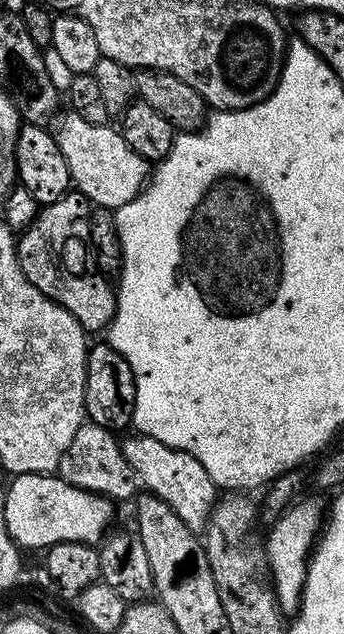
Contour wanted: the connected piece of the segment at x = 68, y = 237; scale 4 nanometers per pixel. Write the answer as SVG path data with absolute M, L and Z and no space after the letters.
M77 190L67 192L64 198L45 205L39 211L33 224L17 237L18 261L32 286L44 293L54 303L64 306L76 322L87 334L94 334L101 330L109 329L114 320L114 312L118 309L118 298L115 285L110 285L107 273L98 267L98 261L94 259L94 249L90 247L90 214L92 208L85 196Z

